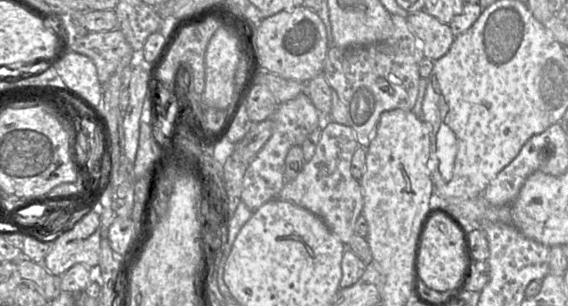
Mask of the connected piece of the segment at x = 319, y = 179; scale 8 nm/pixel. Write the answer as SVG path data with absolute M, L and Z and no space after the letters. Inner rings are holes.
M325 119L313 157L305 163L295 179L285 183L278 196L320 218L346 246L355 233L356 220L363 209L362 187L351 173L351 160L358 145L354 130L349 125Z

